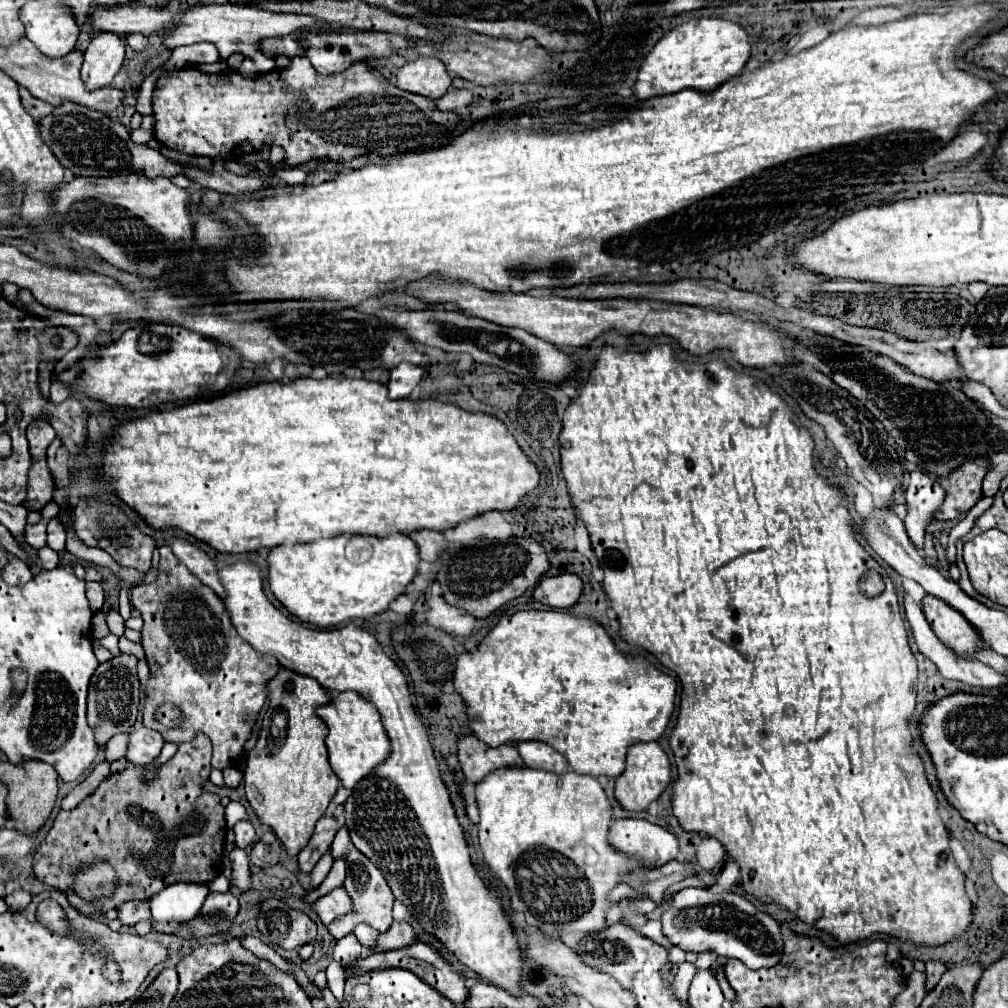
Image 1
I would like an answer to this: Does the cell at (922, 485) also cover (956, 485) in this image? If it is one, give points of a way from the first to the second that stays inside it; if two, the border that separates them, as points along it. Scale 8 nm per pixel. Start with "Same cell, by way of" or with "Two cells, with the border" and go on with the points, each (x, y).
Two cells, with the border (936, 478), (936, 481), (939, 481), (940, 485), (943, 485), (943, 488), (946, 490), (944, 504), (936, 520)

